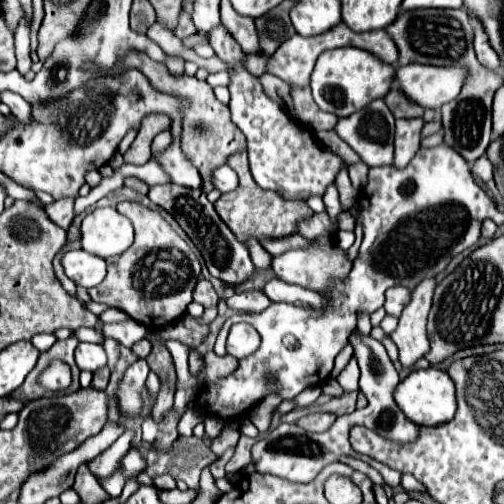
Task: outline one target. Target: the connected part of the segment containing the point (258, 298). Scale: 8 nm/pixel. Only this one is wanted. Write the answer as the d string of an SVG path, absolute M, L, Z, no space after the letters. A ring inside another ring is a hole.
M248 291L248 293L234 293L232 297L226 299L226 305L234 311L260 313L270 305L270 301L262 291Z

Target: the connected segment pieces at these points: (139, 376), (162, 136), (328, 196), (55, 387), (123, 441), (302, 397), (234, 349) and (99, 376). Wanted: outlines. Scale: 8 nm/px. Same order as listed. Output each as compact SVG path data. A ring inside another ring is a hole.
M136 361L134 365L128 367L128 371L120 383L120 391L118 391L120 405L126 413L134 415L140 411L144 383L146 383L150 371L151 369L146 361Z
M162 131L162 133L158 133L158 135L154 137L154 141L152 141L152 151L154 151L154 153L158 153L158 151L166 149L166 147L170 145L170 141L172 141L170 131Z
M328 185L328 191L324 191L324 205L326 205L326 211L328 215L332 217L332 221L336 223L336 215L342 211L340 209L340 201L338 201L338 191L336 191L336 185Z
M54 359L38 377L38 383L48 389L48 391L62 391L68 389L72 383L72 373L70 373L70 365L66 365L60 359Z
M126 429L124 435L110 449L106 449L106 451L88 463L90 471L97 478L104 478L110 475L110 473L114 473L114 469L118 467L122 455L130 449L132 437L134 437L134 431Z
M316 385L312 389L304 389L304 393L300 393L294 401L298 403L298 407L308 407L320 397L320 393L322 393L322 389L320 389L320 385Z
M248 323L232 325L228 333L228 353L236 359L244 359L252 355L260 347L260 337L256 337L256 329Z
M106 367L106 369L96 369L94 379L92 379L92 387L96 387L96 389L106 389L108 379L110 379L110 369L108 369L108 367Z

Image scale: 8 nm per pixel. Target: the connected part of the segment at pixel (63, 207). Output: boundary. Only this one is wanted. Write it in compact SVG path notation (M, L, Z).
M60 199L44 207L50 221L62 229L68 229L74 217L74 199Z

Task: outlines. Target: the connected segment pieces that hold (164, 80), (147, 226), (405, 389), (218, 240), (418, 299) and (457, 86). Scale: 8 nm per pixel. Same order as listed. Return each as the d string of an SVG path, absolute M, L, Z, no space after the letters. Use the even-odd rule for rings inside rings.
M130 53L126 57L124 65L126 65L126 69L142 71L148 77L148 81L152 85L156 85L158 91L188 101L188 105L180 111L182 113L182 149L184 149L184 155L188 157L188 161L192 161L192 165L196 165L196 169L202 175L202 189L206 193L210 193L214 189L212 179L210 179L212 171L216 167L224 165L230 155L246 151L246 139L244 139L242 131L232 123L228 105L220 103L214 97L212 87L208 83L198 81L196 77L190 77L186 73L184 75L172 75L164 65L148 59L148 55L144 55L144 53Z
M128 201L118 203L116 209L132 221L136 237L130 249L106 259L108 273L104 281L88 289L88 293L92 301L118 307L150 331L158 331L186 313L186 305L192 301L194 285L200 279L200 261L158 211Z
M428 367L412 371L394 389L394 399L400 411L416 425L440 425L448 423L456 415L456 389L446 371Z
M166 183L166 185L150 187L148 197L158 207L166 209L178 221L178 225L186 231L186 235L196 243L212 277L228 285L238 285L250 277L250 273L254 271L254 265L250 261L250 253L246 245L242 245L232 235L232 231L228 231L226 223L218 217L218 213L214 211L214 205L206 199L206 193L202 189L188 189L174 183Z
M436 279L420 281L416 289L412 289L412 299L404 307L396 331L390 335L400 349L400 361L404 367L412 367L420 357L424 357L430 349L426 335L426 317L432 307Z
M410 63L398 67L396 79L412 101L424 109L440 109L444 103L458 97L464 81L468 79L468 69Z

